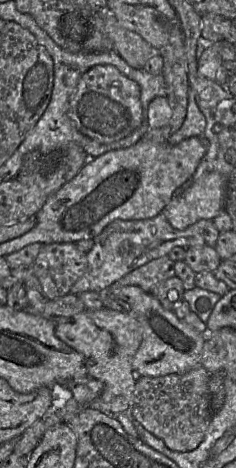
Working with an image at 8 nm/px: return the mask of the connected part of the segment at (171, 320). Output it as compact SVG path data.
M138 286L121 287L113 295L129 304L142 328L141 343L132 362L137 377L183 374L196 366L201 366L201 353L207 334L202 334L185 324L172 310L164 309L154 296Z

